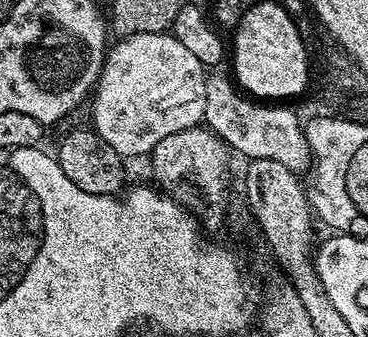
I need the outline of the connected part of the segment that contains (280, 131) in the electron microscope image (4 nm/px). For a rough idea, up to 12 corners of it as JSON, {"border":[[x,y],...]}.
{"border":[[204,81],[203,122],[245,160],[310,167],[291,106],[253,101]]}

